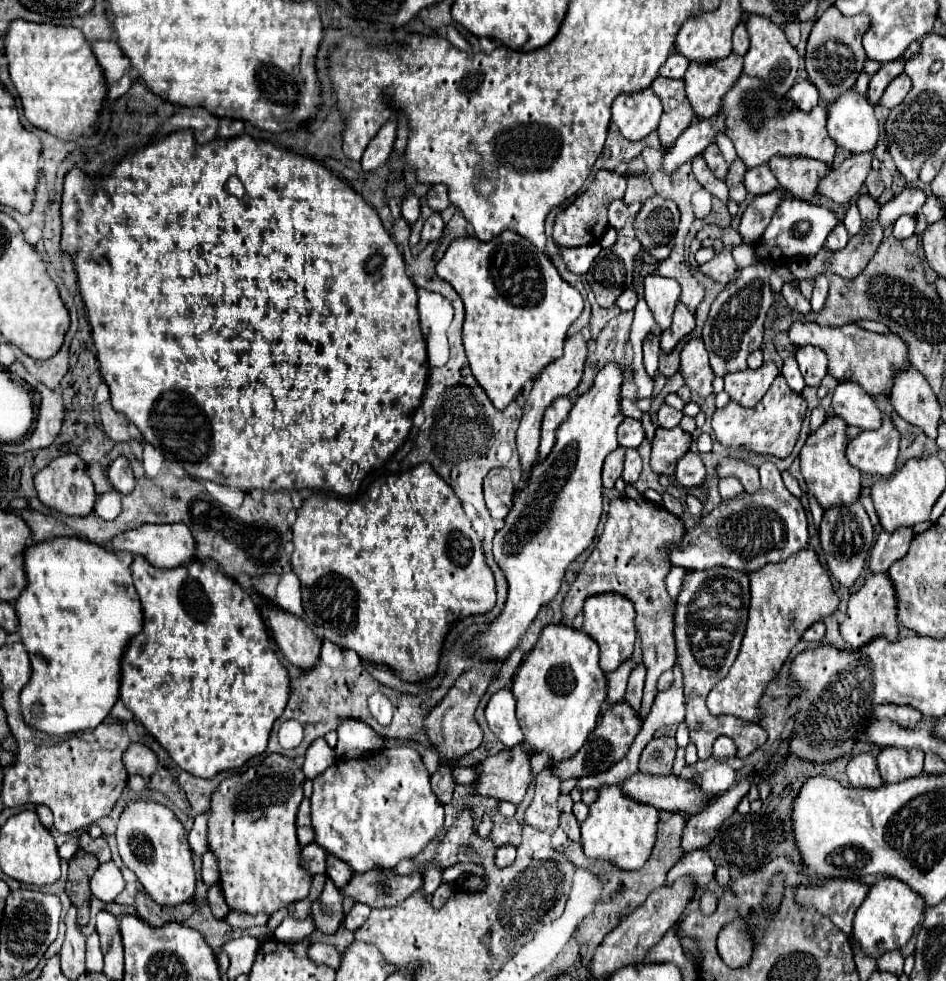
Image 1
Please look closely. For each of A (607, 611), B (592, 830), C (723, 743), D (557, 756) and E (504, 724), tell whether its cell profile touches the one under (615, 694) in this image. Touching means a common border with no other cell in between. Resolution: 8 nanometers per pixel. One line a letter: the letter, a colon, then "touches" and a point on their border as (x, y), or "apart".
A: touches (618, 666)
B: apart
C: apart
D: touches (606, 687)
E: apart

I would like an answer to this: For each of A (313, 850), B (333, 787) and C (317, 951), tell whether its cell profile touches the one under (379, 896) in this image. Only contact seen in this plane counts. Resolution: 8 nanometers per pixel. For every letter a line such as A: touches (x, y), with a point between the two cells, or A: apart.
A: apart
B: touches (373, 868)
C: apart

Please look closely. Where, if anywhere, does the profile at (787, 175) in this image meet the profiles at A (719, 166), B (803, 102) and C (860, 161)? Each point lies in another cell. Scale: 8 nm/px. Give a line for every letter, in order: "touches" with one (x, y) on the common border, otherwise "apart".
A: apart
B: apart
C: touches (820, 181)

